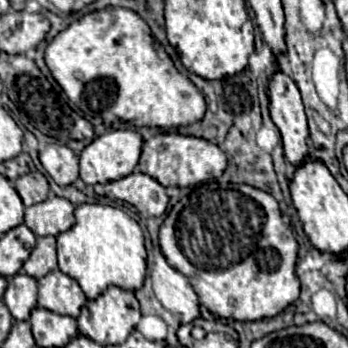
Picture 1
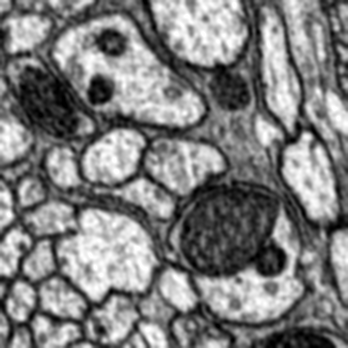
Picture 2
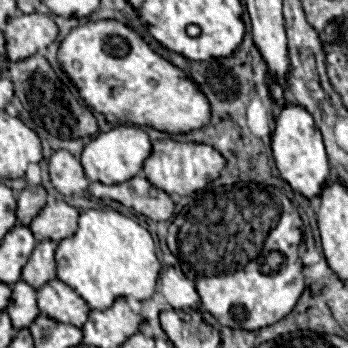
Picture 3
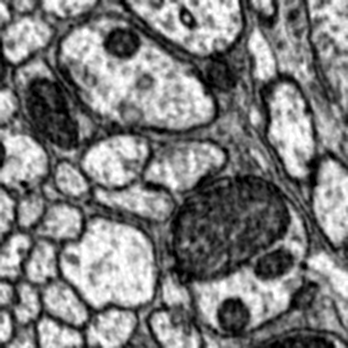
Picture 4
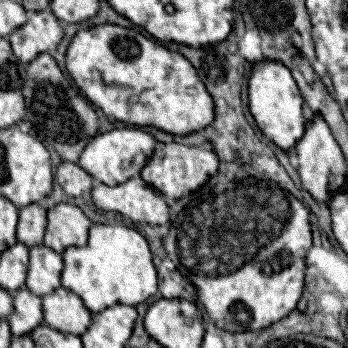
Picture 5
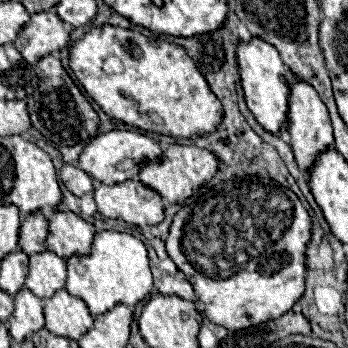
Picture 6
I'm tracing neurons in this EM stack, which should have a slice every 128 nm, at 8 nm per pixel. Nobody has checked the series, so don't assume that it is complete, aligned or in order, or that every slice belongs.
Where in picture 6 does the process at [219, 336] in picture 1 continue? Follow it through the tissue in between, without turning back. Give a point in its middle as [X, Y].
[170, 324]

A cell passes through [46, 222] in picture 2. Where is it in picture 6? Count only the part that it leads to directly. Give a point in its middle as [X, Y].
[70, 235]

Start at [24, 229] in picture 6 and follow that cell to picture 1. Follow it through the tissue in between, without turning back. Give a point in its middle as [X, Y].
[34, 188]

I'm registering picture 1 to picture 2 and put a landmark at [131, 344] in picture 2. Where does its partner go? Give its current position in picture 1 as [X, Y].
[129, 347]

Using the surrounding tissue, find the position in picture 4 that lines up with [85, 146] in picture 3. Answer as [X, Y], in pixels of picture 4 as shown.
[84, 151]

